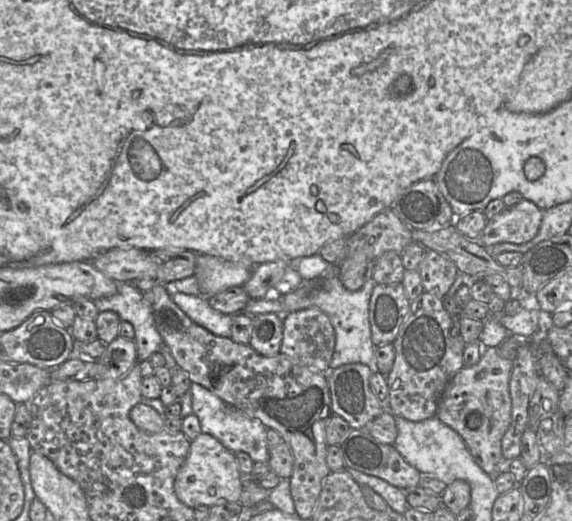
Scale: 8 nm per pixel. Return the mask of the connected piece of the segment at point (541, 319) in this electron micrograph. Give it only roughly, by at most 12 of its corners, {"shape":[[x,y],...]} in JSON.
{"shape":[[537,306],[520,309],[514,316],[498,315],[513,335],[529,338],[547,332],[552,314]]}

